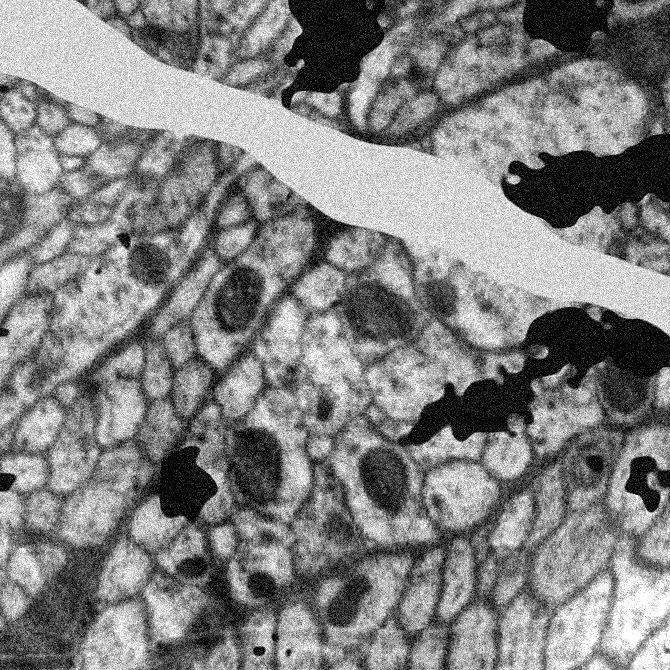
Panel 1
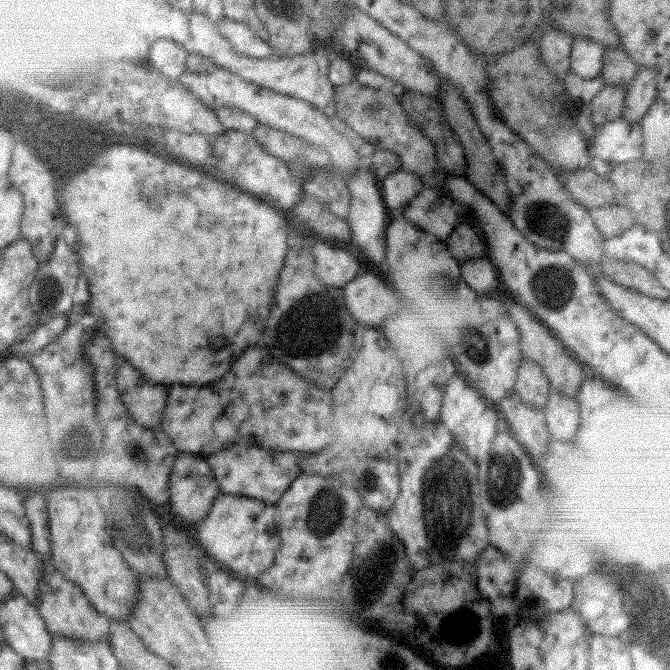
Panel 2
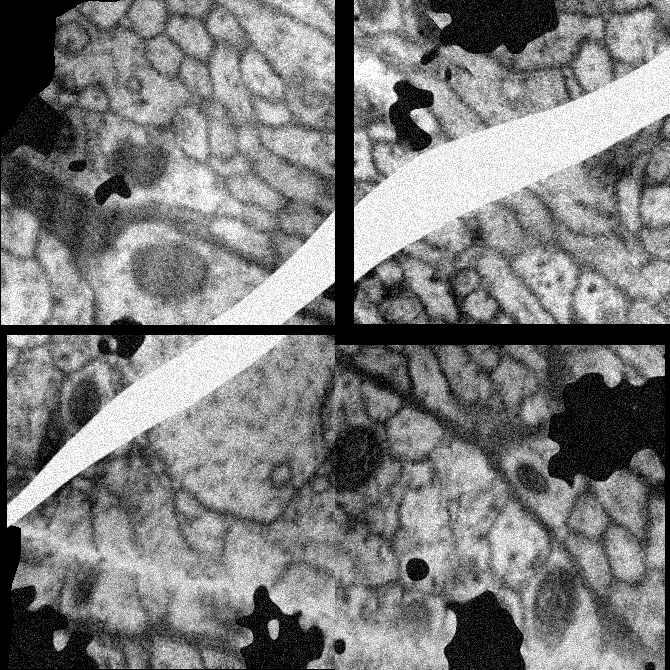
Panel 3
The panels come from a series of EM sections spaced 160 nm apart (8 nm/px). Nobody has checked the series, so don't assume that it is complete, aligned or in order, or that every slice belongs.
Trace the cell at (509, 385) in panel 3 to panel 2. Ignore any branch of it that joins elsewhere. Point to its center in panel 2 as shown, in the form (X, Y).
(465, 242)

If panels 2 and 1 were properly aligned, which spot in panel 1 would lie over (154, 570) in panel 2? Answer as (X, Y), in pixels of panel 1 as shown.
(555, 530)

